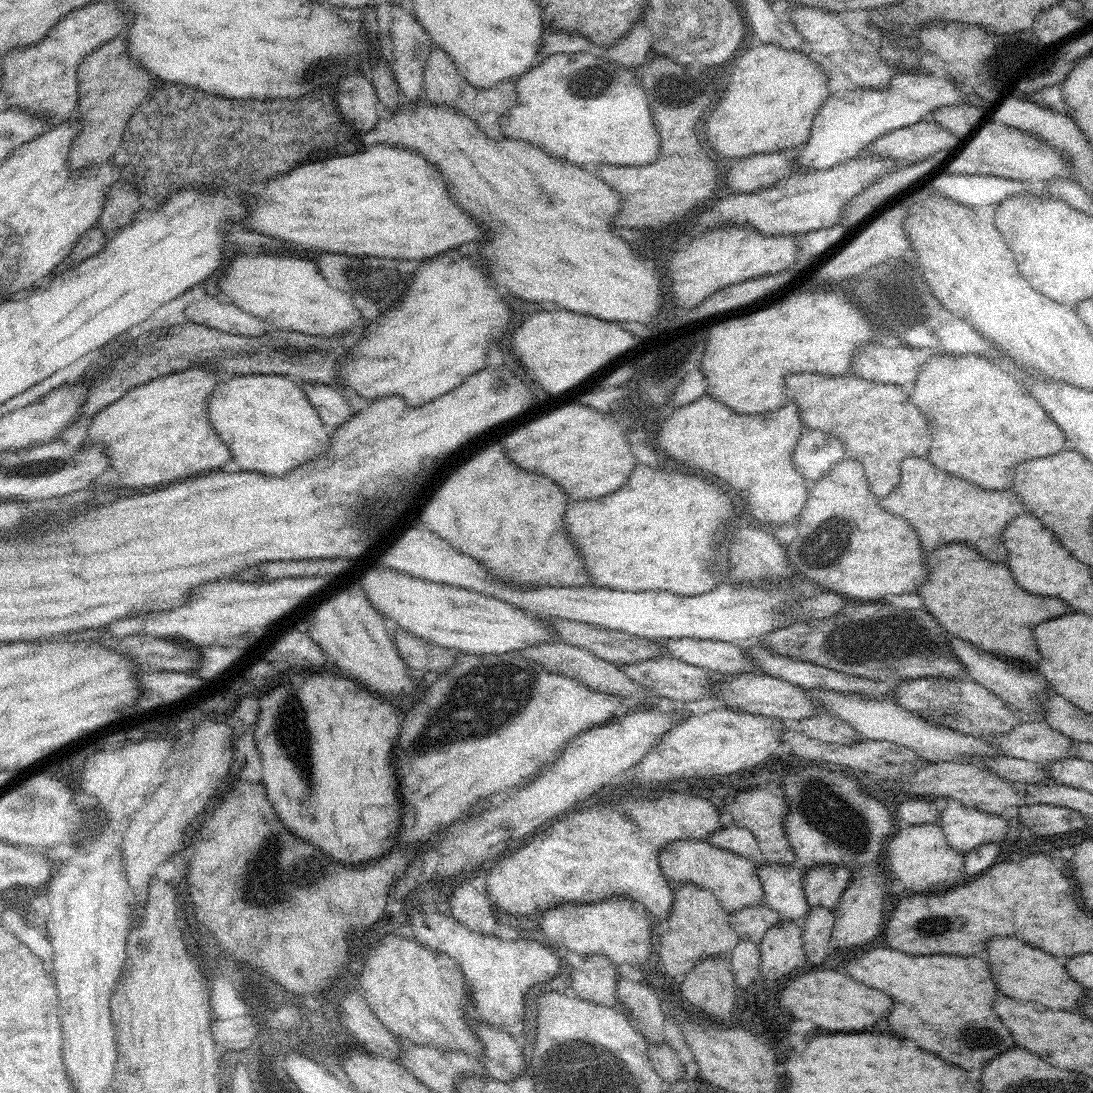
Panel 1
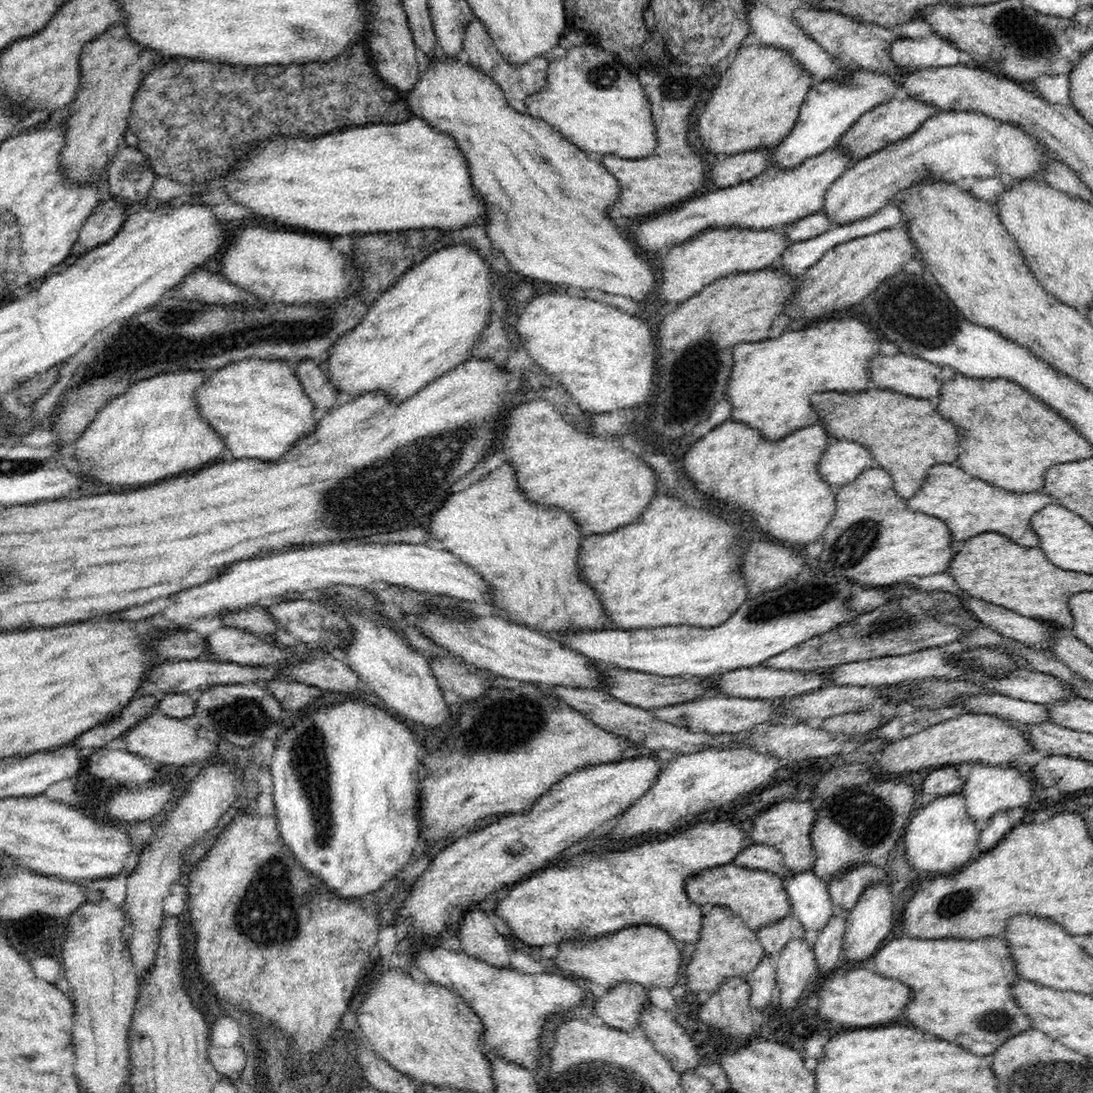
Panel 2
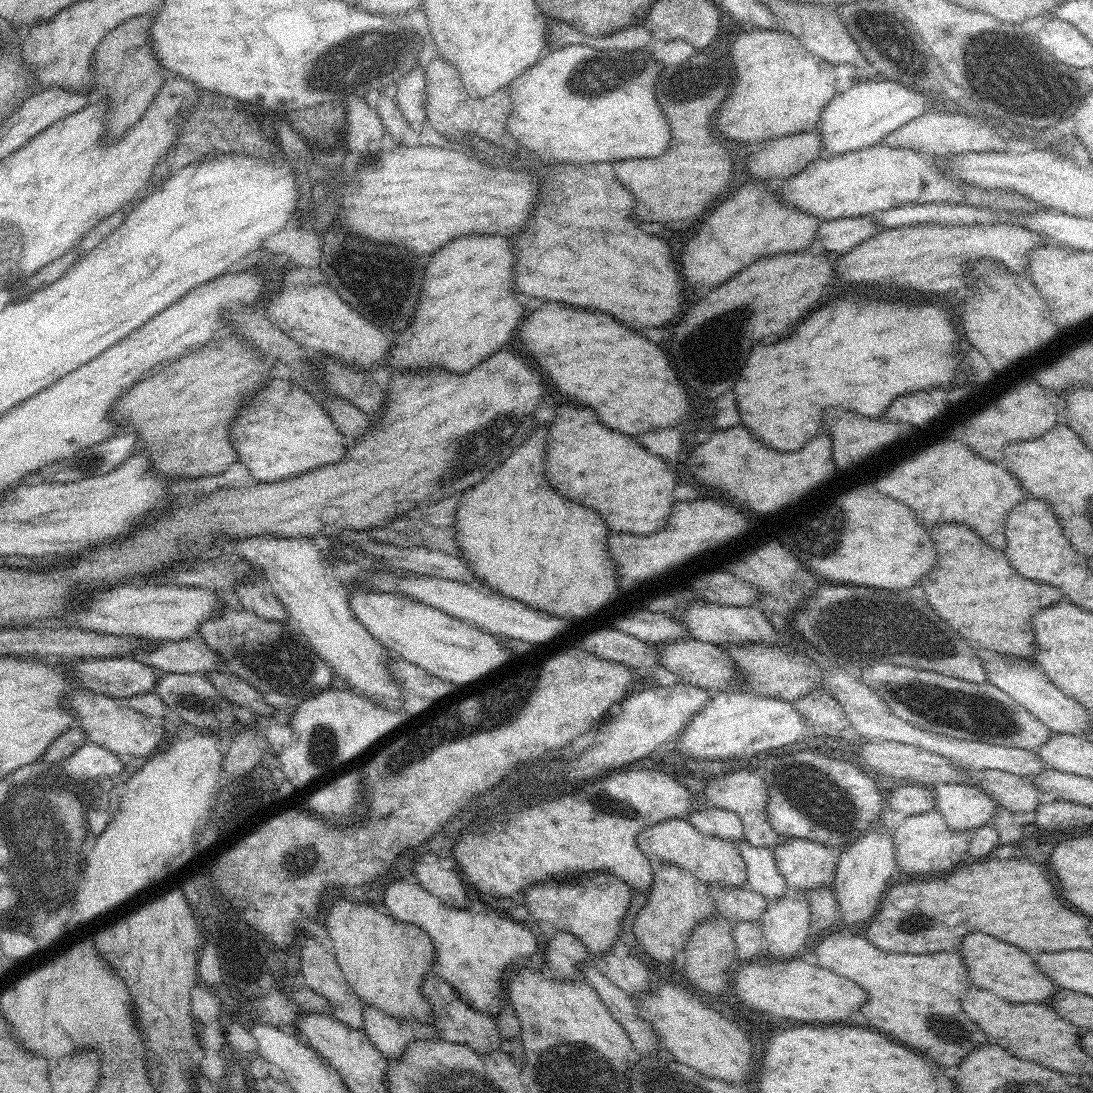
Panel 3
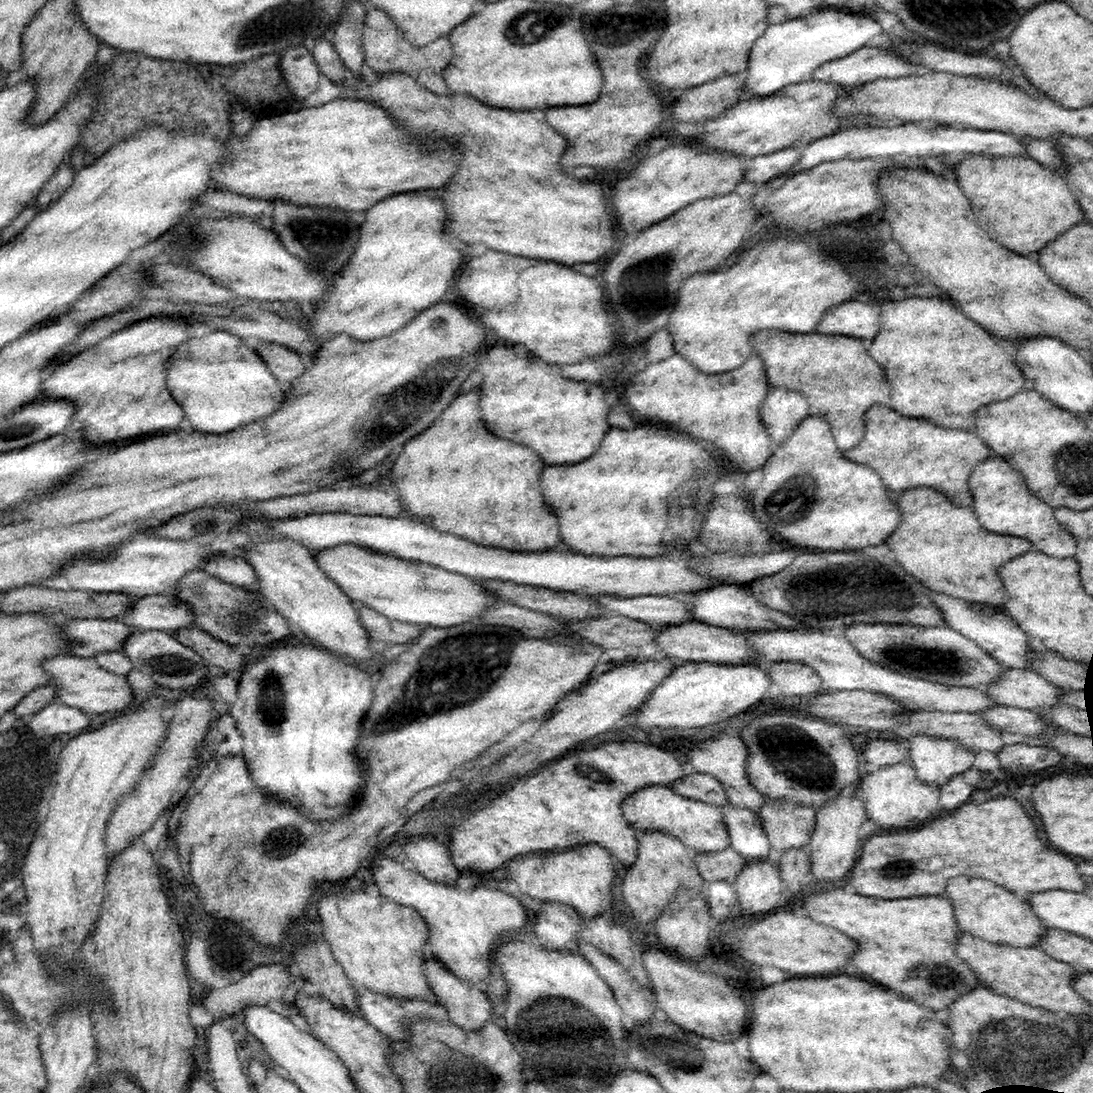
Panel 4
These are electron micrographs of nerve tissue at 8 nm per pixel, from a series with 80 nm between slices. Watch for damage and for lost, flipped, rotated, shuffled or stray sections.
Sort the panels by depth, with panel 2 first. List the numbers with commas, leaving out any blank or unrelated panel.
2, 1, 4, 3

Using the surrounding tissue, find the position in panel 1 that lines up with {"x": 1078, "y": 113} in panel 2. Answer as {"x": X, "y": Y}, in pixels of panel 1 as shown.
{"x": 1073, "y": 120}

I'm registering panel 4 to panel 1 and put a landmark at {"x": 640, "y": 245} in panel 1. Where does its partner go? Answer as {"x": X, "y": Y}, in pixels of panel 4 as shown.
{"x": 577, "y": 182}

